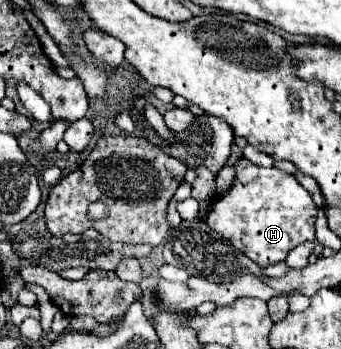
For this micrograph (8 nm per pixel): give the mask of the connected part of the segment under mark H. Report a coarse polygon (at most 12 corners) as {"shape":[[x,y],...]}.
{"shape":[[236,164],[206,224],[260,266],[314,240],[292,174]]}

